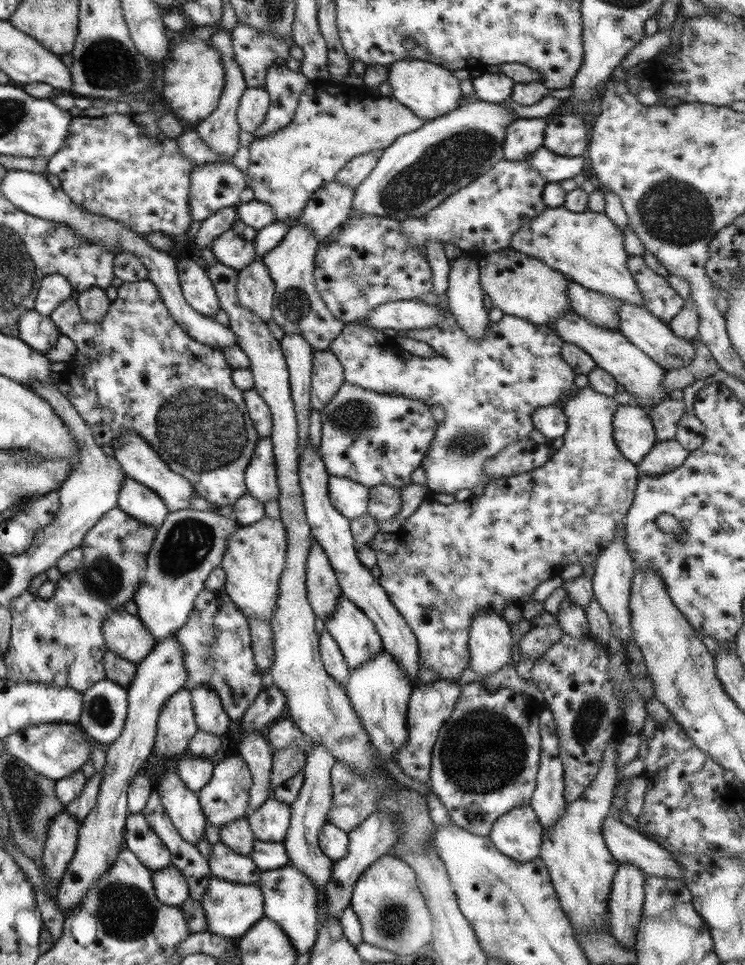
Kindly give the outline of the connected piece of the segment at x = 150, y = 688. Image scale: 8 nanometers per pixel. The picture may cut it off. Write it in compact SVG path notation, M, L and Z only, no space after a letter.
M174 636L157 640L154 647L150 648L150 653L136 663L135 668L133 678L126 688L127 708L122 732L111 744L104 746L105 766L96 802L81 821L75 852L59 881L55 905L63 914L81 902L93 881L109 868L117 851L122 848L123 830L128 815L127 788L139 770L152 760L150 752L159 709L165 699L181 689L186 679L181 649Z

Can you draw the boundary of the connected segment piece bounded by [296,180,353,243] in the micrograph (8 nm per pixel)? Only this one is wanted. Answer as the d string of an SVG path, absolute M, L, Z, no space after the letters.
M334 180L328 182L313 192L296 222L308 228L315 240L321 243L350 215L352 192L348 186Z

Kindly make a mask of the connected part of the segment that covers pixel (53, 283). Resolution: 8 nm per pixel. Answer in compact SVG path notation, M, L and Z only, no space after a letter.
M47 275L35 291L33 308L41 317L49 317L61 302L71 297L71 286L60 275Z

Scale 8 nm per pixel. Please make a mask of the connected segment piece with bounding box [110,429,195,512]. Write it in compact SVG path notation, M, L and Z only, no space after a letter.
M125 429L110 442L112 457L119 463L120 469L129 478L152 490L165 503L168 512L175 512L188 508L188 504L195 493L191 485L179 474L171 472L170 468L157 456L157 453L137 433Z

